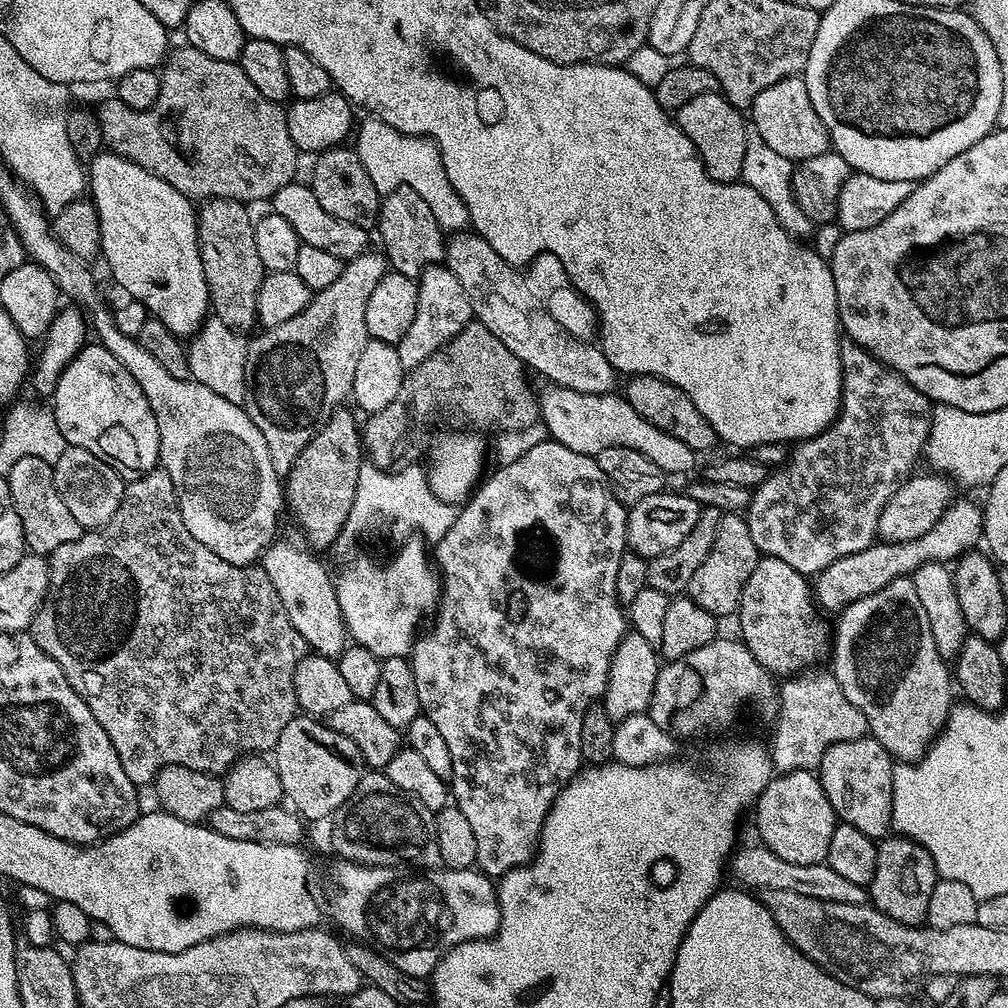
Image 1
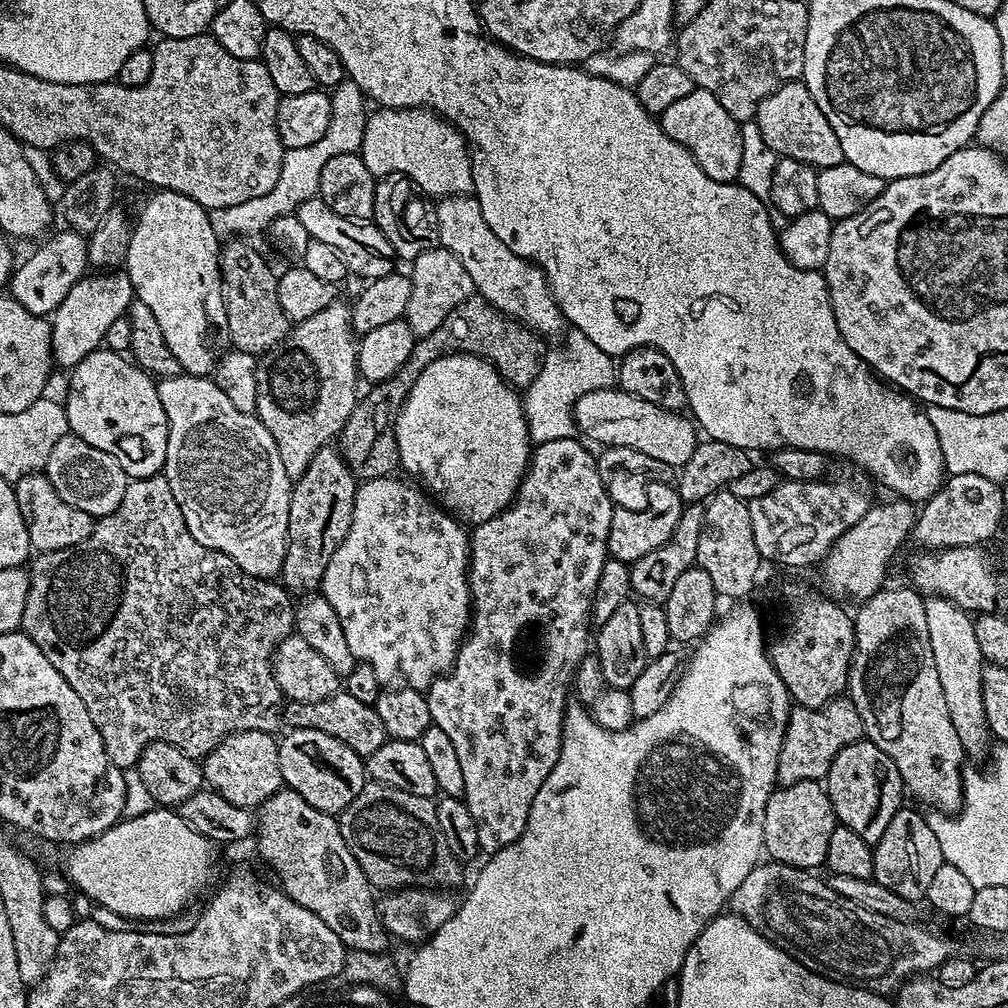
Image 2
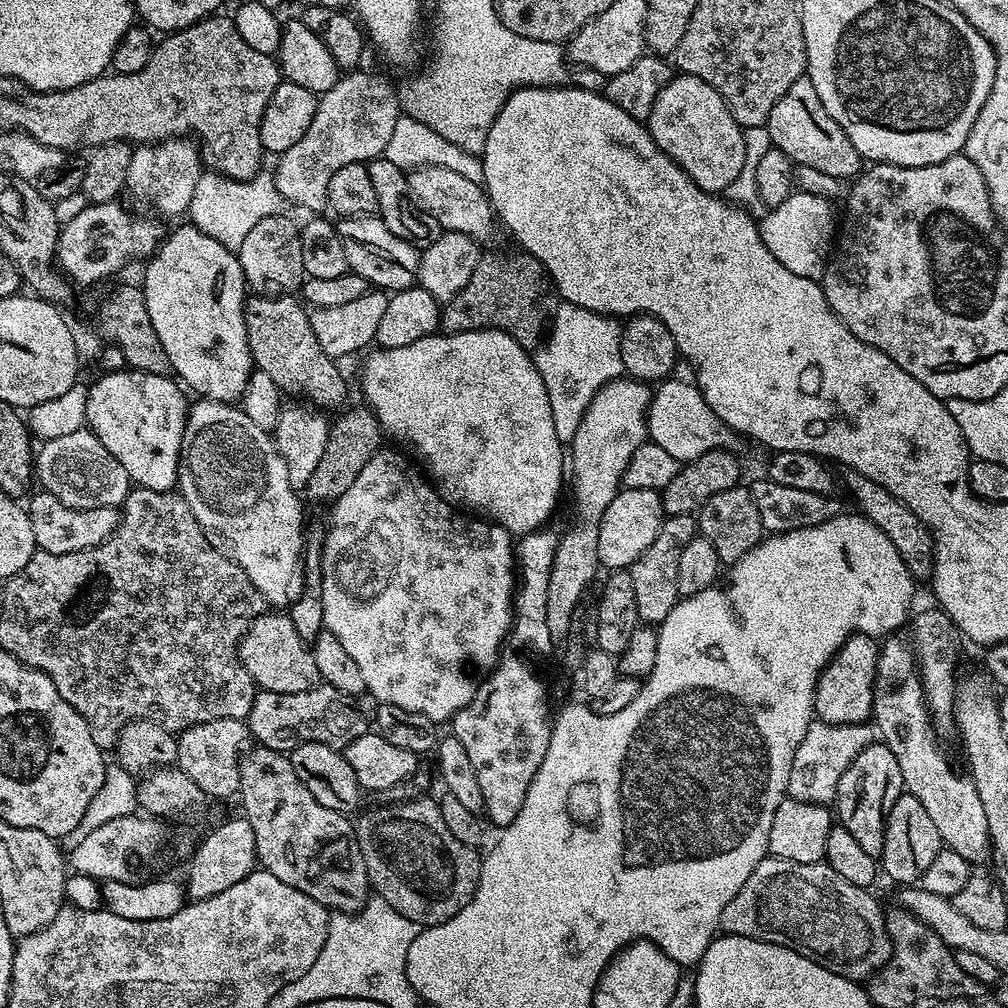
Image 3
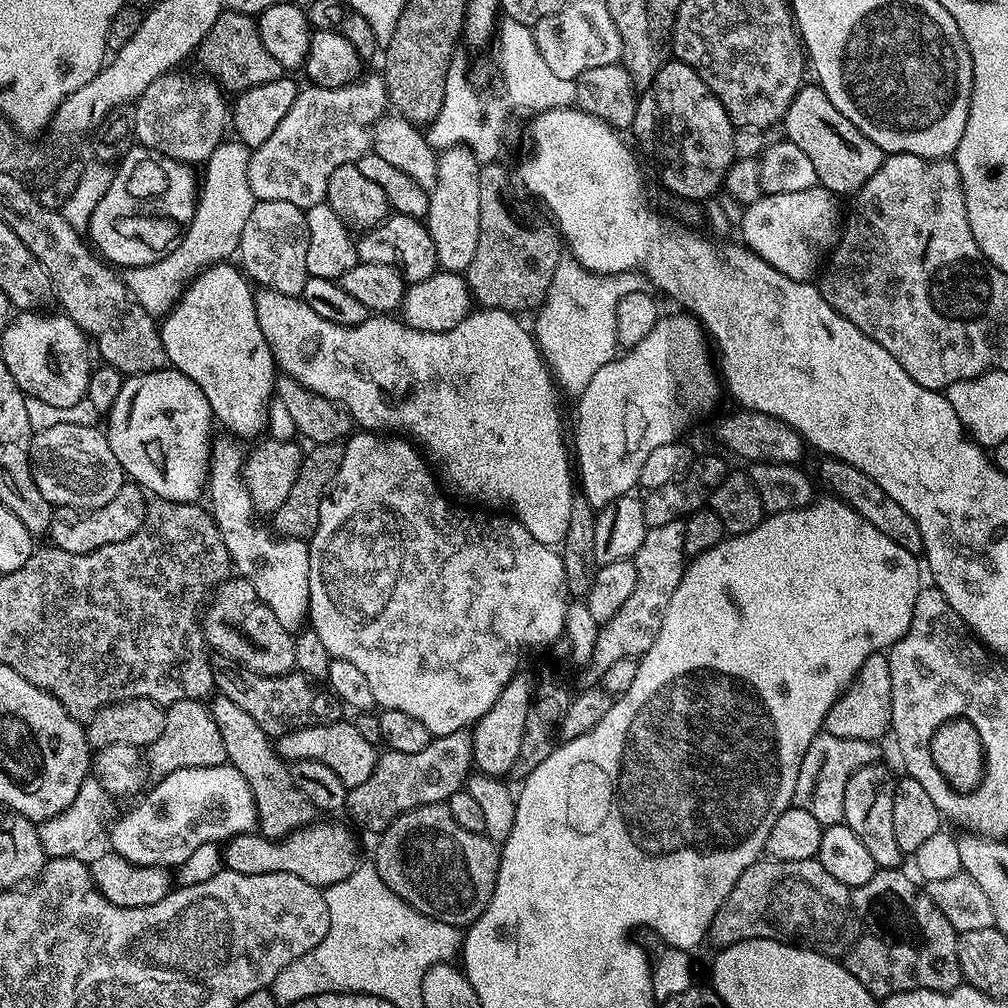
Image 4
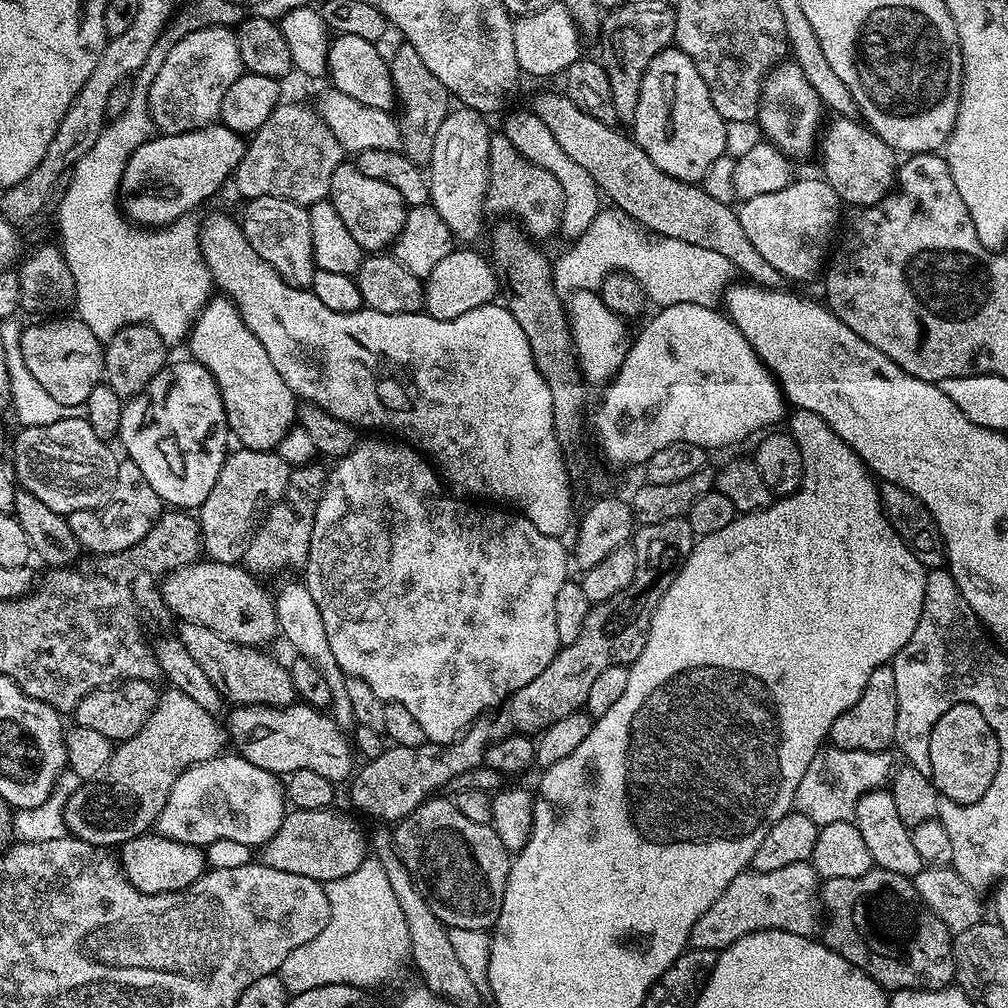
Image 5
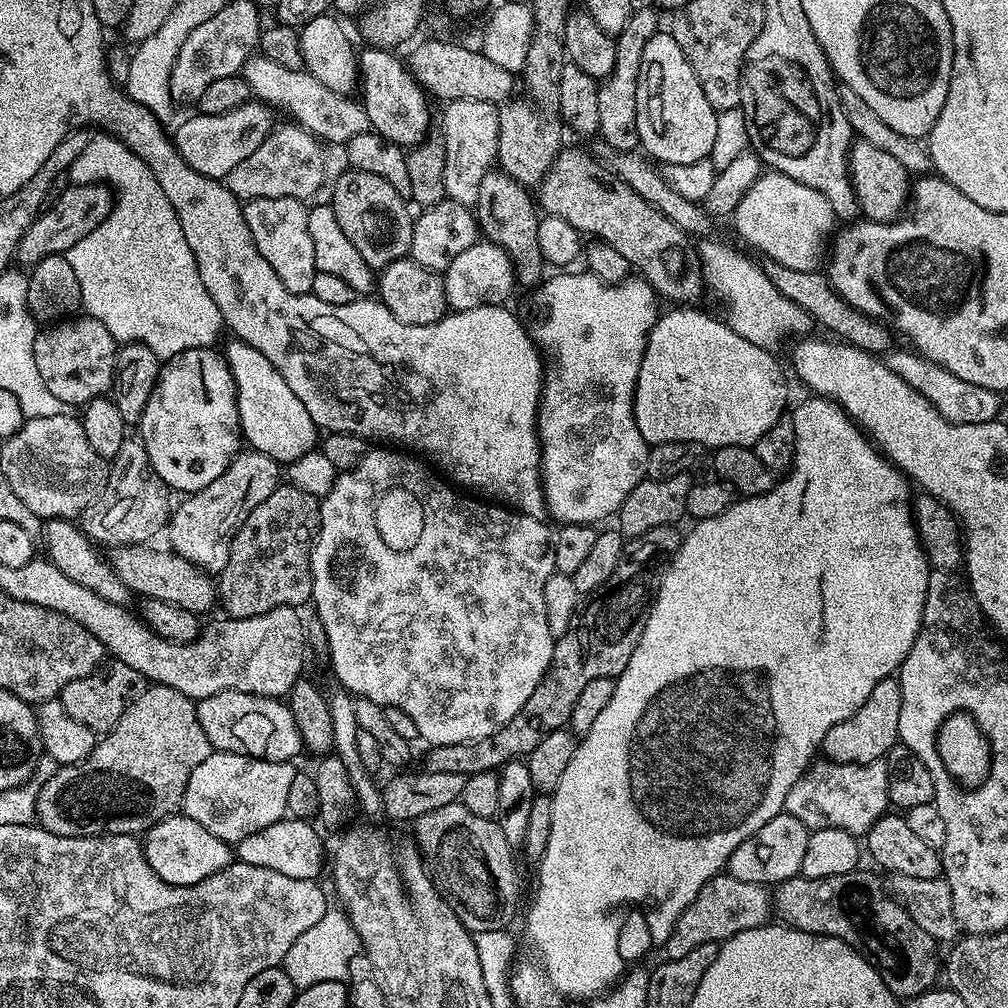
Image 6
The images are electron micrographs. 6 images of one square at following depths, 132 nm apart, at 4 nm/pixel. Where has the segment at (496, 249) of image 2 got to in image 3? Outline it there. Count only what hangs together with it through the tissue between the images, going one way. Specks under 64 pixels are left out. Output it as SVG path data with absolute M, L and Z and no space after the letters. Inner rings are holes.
M422 166L408 172L410 190L417 205L427 215L438 218L441 229L445 232L461 232L472 240L485 242L498 228L498 221L492 210L492 203L483 187L470 178L465 178L455 170L446 170L446 166Z

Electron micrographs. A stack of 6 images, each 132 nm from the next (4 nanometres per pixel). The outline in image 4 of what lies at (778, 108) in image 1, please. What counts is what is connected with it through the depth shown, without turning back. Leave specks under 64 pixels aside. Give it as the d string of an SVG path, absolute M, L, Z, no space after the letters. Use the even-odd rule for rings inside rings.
M815 82L805 83L797 90L796 97L784 111L783 128L787 140L794 142L794 146L810 158L819 187L828 192L855 194L880 169L886 155L862 134L862 130L858 130L858 126L854 126L854 122L850 122L850 118L846 118L846 114L838 114L830 98L826 98Z

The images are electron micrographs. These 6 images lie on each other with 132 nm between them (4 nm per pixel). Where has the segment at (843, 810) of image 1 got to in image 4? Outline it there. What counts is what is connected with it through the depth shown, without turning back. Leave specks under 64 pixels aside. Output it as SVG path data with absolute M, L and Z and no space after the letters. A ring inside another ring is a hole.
M883 763L867 764L858 769L846 782L846 802L844 803L844 823L858 834L858 839L866 846L867 852L874 858L877 869L900 868L903 860L906 860L905 852L900 849L898 842L894 838L894 790L896 780L888 768L883 768Z

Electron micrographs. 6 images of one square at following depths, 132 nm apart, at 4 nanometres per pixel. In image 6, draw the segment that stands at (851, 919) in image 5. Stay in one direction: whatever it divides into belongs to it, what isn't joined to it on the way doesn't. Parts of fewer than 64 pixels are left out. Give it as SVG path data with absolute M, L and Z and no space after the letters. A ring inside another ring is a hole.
M864 871L834 874L834 878L806 878L798 875L784 880L775 885L771 893L775 915L787 927L797 928L815 936L836 936L842 942L849 944L860 955L867 958L870 966L874 966L874 970L878 970L882 982L886 982L886 986L897 998L921 996L939 981L936 980L939 976L940 979L942 976L942 952L936 949L939 948L938 941L930 934L926 934L926 930L922 930L922 926L918 926L914 918L910 918L903 904L886 887L885 881L883 884L875 876L877 875L875 871L872 871L873 873Z

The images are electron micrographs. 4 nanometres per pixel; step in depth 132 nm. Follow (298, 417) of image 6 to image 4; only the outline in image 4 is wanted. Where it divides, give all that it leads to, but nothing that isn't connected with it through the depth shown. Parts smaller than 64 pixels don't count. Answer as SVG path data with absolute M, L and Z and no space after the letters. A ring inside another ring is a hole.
M221 262L219 264L212 264L209 268L204 269L203 272L198 273L180 295L176 307L159 321L158 327L160 330L160 337L162 338L162 346L166 346L169 365L177 368L182 374L189 376L189 378L200 387L202 394L206 394L206 402L210 402L210 410L212 411L213 417L215 417L219 423L221 420L221 422L228 427L225 429L231 430L231 433L238 438L245 438L244 436L256 436L259 432L263 433L265 429L267 429L268 406L274 399L278 365L276 359L272 356L272 351L266 342L266 338L262 334L262 326L258 326L256 297L254 295L253 285L250 283L247 275L245 275L235 263Z

